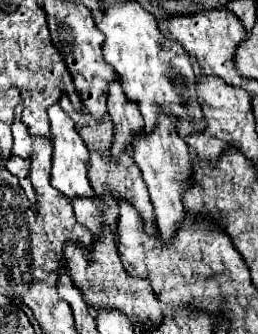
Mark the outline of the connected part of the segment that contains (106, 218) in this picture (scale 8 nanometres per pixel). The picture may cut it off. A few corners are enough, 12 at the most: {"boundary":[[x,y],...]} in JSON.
{"boundary":[[103,196],[73,198],[75,218],[101,234],[101,224],[115,232],[117,202]]}

